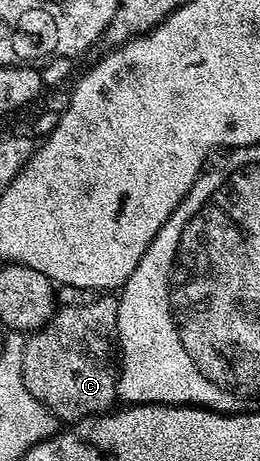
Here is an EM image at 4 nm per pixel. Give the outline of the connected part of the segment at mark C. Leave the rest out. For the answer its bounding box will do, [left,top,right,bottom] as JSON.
[22,294,118,425]

